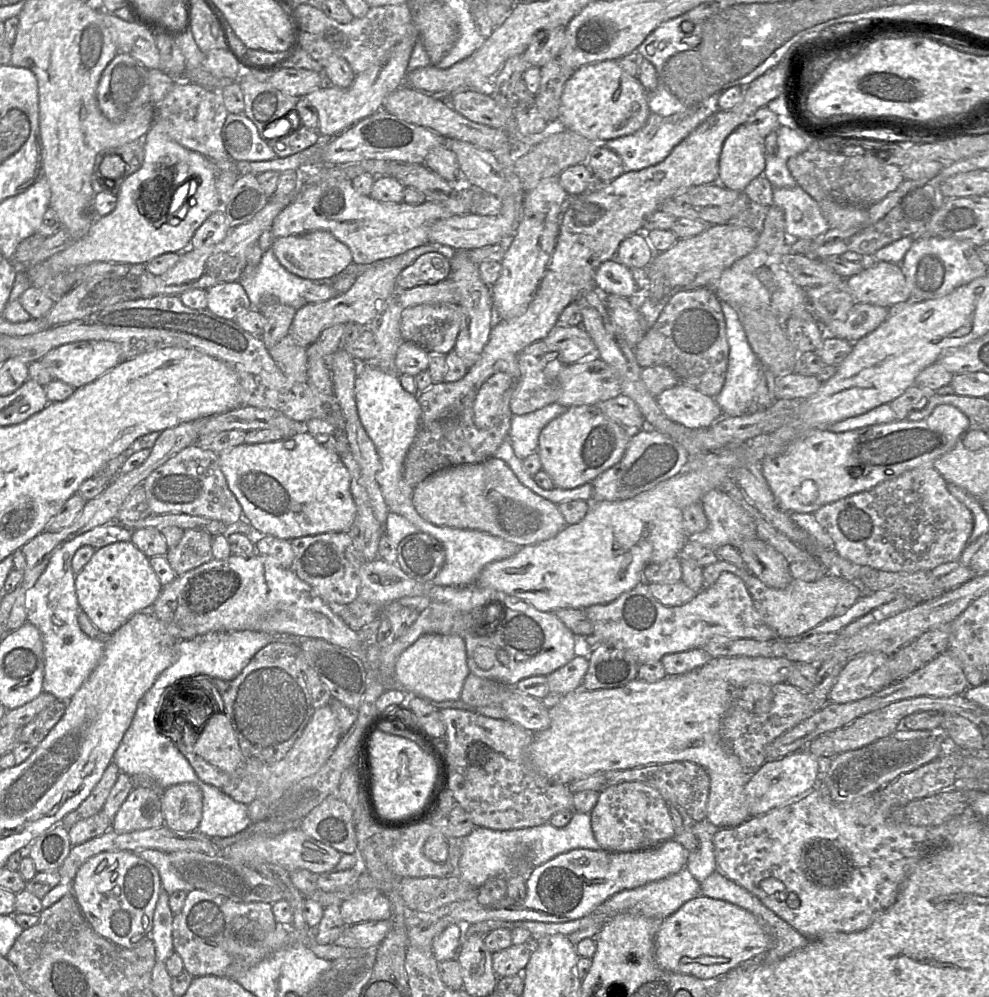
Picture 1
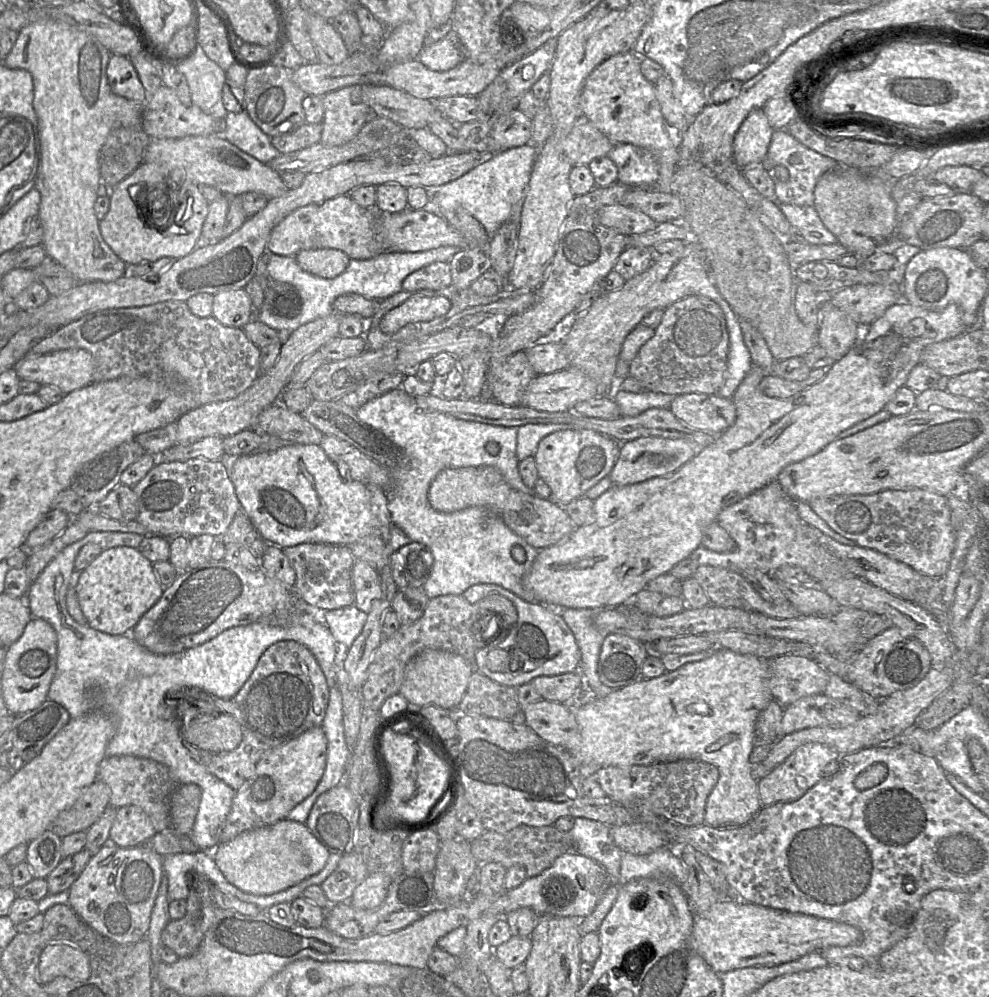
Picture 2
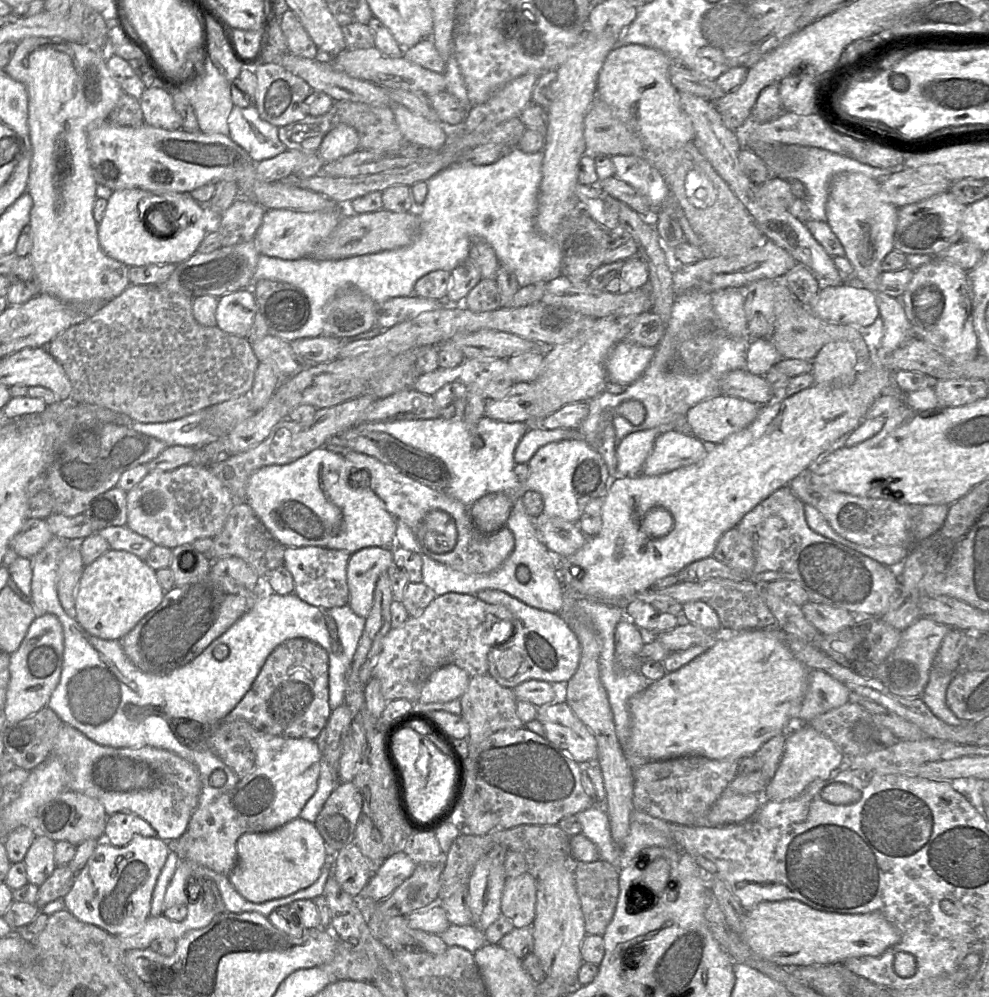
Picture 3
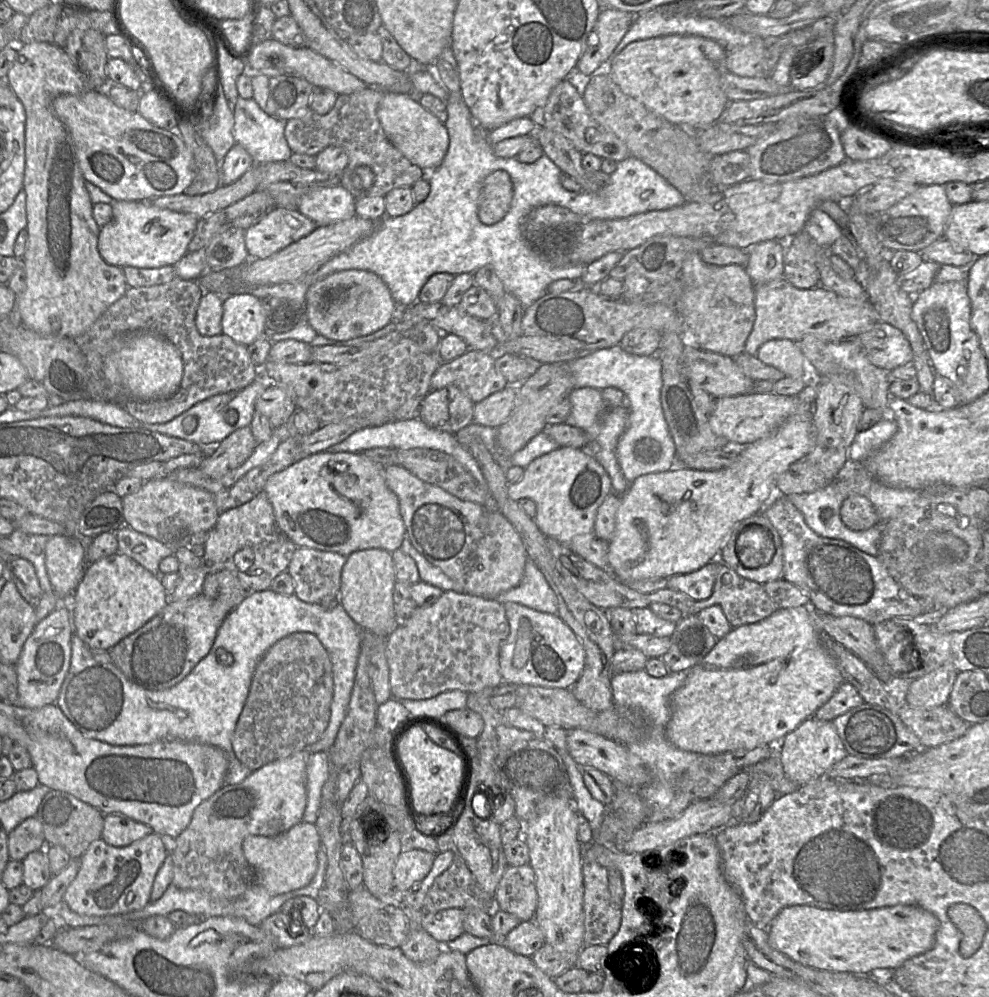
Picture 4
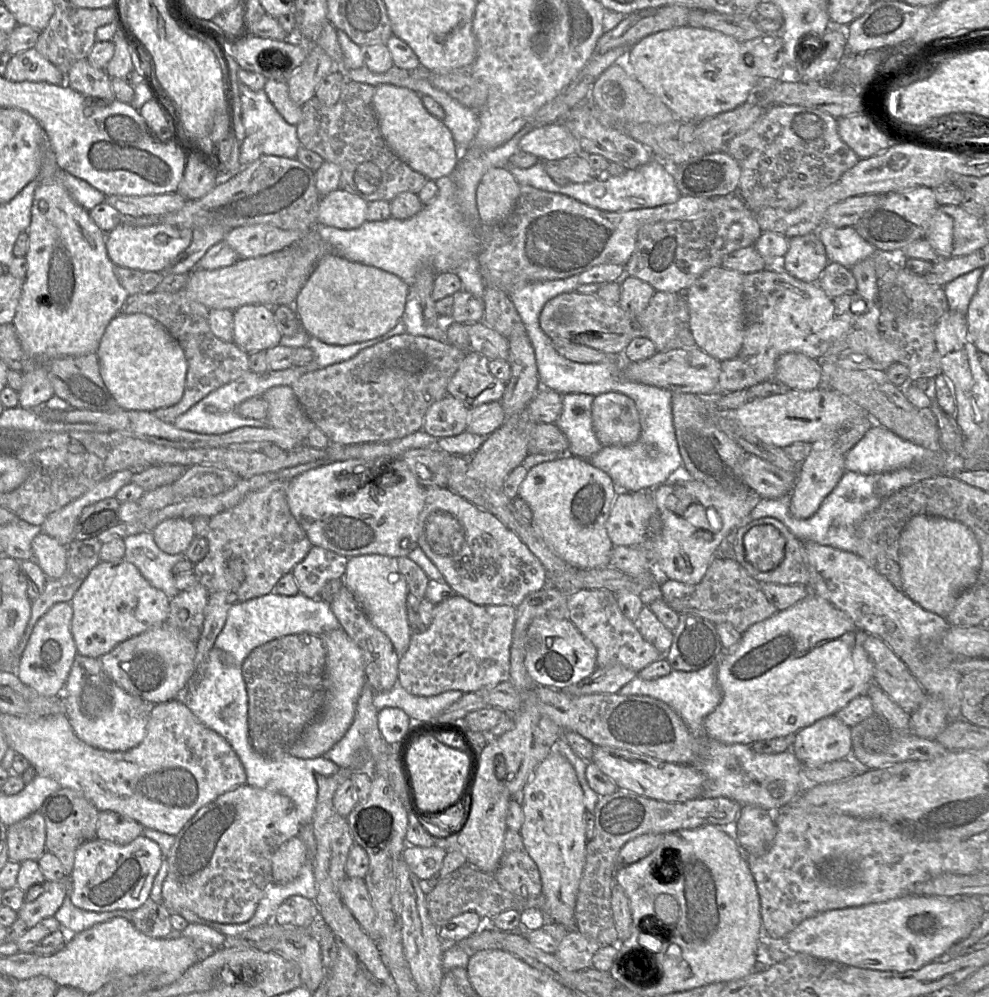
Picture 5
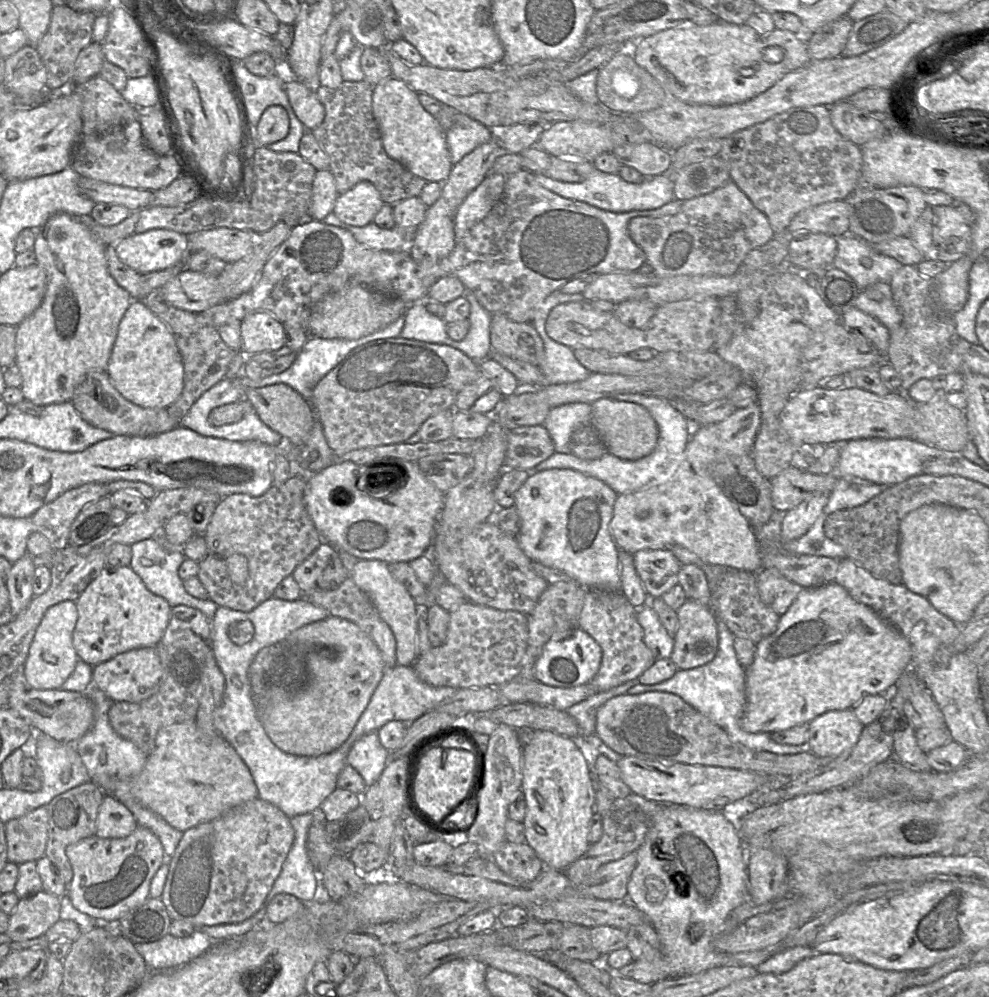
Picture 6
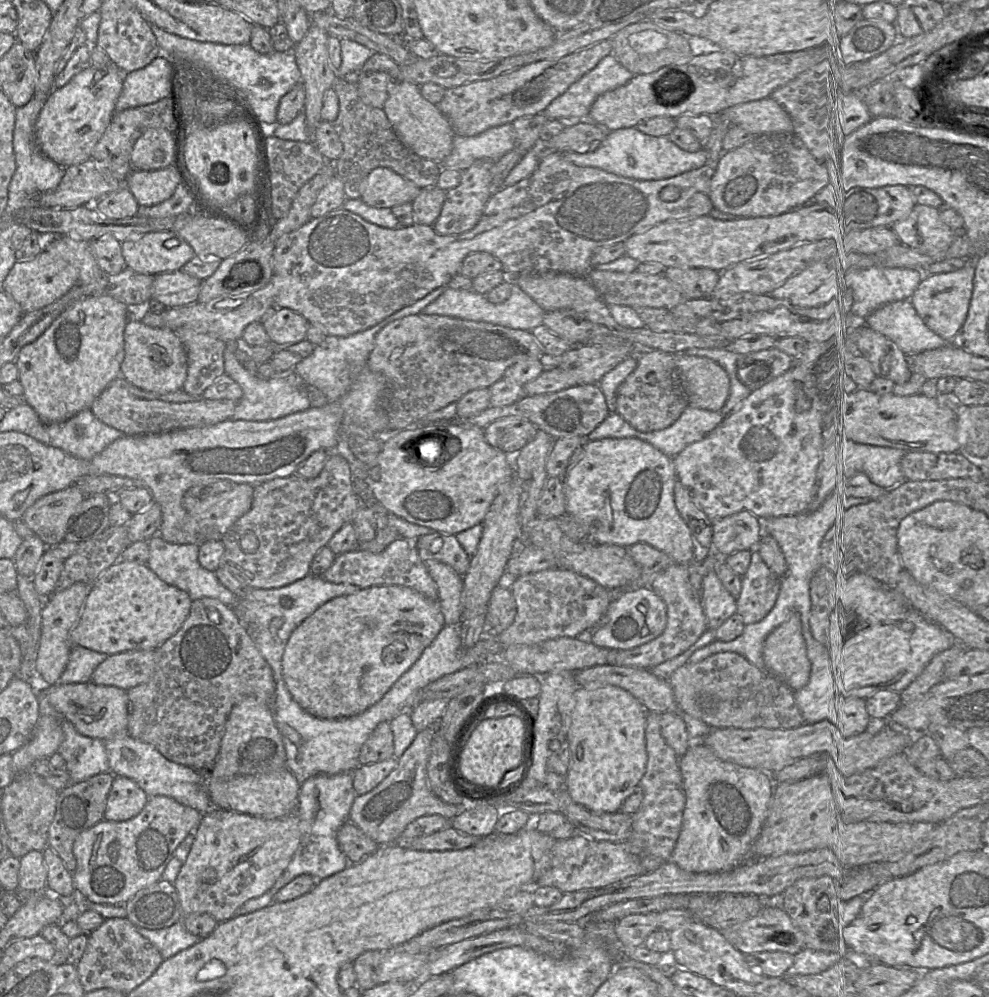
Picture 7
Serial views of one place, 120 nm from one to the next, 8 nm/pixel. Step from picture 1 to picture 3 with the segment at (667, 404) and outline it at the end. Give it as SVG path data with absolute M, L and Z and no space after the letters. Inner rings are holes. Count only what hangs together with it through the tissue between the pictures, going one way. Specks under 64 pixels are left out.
M719 394L692 406L685 415L687 427L702 441L718 444L750 425L762 405Z

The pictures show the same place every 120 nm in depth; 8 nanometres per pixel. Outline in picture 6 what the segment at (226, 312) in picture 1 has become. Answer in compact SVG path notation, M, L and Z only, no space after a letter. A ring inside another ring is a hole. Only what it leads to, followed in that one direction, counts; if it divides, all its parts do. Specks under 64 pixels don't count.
M267 312L248 314L240 327L241 351L245 354L275 352L285 345L283 324Z

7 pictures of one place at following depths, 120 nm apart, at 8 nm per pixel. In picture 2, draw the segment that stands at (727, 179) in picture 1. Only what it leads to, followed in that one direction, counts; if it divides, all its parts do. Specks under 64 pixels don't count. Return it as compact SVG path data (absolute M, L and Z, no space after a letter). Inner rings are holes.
M762 108L753 110L743 121L733 140L732 160L742 170L766 158L774 129Z

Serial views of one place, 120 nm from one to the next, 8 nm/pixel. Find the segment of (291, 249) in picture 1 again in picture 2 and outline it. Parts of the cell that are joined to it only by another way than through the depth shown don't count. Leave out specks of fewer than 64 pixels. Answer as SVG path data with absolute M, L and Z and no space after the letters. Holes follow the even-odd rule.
M323 248L302 250L295 259L306 272L321 278L334 278L345 271L350 257L341 250Z

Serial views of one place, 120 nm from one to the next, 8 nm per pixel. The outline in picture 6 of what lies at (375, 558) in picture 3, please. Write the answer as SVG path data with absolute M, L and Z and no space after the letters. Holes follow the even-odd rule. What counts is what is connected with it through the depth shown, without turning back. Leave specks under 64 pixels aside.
M360 559L352 567L350 576L356 585L366 593L381 618L389 625L396 640L397 664L411 666L418 657L418 614L417 605L407 589L398 582L389 570L389 564L380 560Z

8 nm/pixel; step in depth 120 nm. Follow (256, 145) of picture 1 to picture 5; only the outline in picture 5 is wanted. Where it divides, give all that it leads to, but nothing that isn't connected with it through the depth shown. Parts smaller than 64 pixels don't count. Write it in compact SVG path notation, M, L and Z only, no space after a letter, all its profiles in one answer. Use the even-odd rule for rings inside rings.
M239 81L241 119L247 136L257 135L262 145L263 155L295 158L300 147L295 125L287 123L277 112L265 91L253 91Z

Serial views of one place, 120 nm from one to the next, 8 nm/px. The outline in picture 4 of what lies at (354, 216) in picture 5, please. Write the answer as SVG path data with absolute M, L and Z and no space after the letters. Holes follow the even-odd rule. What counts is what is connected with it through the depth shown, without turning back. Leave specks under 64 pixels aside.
M339 183L306 193L300 198L297 210L320 227L355 216L355 201L351 193Z

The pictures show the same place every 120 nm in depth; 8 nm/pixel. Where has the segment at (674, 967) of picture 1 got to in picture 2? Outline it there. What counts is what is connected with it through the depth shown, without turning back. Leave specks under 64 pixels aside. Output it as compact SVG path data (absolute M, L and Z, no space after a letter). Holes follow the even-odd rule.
M727 898L718 901L706 912L694 915L691 942L697 953L714 972L724 974L744 967L773 966L791 962L825 948L851 945L861 938L862 932L849 924Z

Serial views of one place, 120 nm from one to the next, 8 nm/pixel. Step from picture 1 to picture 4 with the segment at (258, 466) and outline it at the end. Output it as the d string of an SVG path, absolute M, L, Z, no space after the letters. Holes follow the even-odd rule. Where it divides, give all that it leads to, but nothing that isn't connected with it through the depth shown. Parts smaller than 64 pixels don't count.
M322 451L308 455L269 477L263 492L272 504L279 528L297 547L332 551L346 557L370 548L391 553L400 549L406 536L398 497L386 484L385 466L363 453Z

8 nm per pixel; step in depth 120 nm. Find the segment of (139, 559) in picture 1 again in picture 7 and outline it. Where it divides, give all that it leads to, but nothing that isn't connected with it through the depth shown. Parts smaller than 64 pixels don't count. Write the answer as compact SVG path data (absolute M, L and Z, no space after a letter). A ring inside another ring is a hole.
M118 561L92 583L81 615L70 632L71 648L82 646L109 656L156 650L181 628L190 614L191 604L187 593L163 582L147 565Z

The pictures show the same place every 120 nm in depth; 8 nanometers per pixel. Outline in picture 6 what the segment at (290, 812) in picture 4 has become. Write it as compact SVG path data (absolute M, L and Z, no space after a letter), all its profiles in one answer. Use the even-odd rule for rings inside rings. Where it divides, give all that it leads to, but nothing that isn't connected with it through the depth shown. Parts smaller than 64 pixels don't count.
M259 797L212 821L187 829L170 857L169 872L161 896L170 918L172 921L187 921L196 929L240 923L250 918L264 905L269 891L282 870L294 838L290 817Z

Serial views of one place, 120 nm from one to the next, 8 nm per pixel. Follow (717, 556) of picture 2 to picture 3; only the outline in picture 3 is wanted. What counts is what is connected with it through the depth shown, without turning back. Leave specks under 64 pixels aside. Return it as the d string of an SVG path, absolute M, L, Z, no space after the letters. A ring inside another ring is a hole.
M786 485L774 491L738 522L736 527L745 535L751 536L754 542L755 565L750 572L730 568L711 556L695 561L681 570L677 574L679 582L696 583L713 578L726 578L764 585L776 580L792 580L806 591L812 602L842 608L856 616L880 617L900 592L897 570L813 531L807 524L804 505L805 503Z

